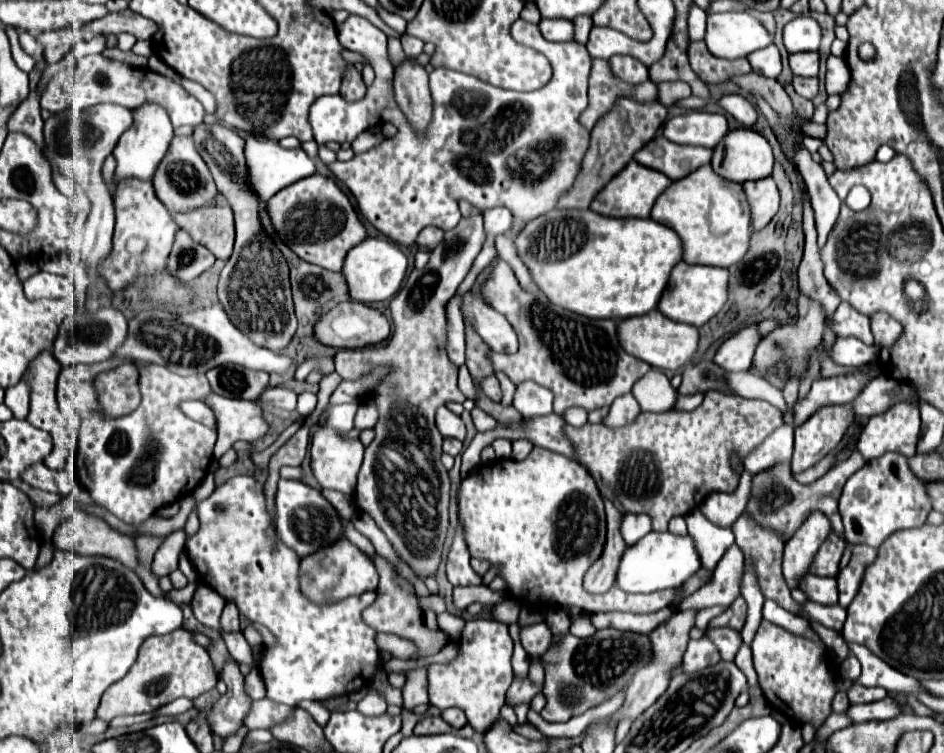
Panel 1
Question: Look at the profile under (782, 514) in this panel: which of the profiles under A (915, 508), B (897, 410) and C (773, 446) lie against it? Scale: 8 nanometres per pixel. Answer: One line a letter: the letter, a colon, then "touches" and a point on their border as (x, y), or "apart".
A: touches (840, 495)
B: touches (861, 455)
C: touches (771, 468)

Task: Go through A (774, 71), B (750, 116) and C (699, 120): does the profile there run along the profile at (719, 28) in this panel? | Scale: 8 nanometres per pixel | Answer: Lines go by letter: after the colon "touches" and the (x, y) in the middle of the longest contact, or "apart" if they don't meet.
A: touches (759, 49)
B: apart
C: apart

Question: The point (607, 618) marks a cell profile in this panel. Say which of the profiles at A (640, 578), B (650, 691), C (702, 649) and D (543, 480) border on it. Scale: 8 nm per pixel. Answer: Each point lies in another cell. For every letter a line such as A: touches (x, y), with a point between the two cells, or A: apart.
A: apart
B: touches (662, 621)
C: apart
D: touches (631, 612)

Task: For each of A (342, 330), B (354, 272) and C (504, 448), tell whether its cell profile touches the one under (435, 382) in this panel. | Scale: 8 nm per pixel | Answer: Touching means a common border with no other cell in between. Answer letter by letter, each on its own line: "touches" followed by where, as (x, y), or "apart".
A: touches (369, 346)
B: touches (400, 287)
C: apart

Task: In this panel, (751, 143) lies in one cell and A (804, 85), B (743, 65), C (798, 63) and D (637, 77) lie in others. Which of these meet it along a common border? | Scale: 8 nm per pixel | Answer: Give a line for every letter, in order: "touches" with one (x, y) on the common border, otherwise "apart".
A: apart
B: apart
C: apart
D: apart

